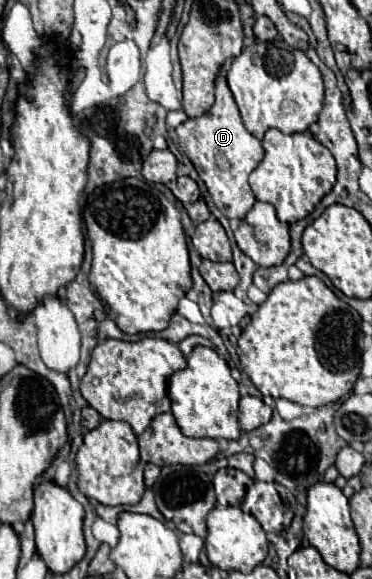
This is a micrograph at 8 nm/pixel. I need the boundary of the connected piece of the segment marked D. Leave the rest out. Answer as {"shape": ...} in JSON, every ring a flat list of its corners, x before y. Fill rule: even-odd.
{"shape":[[226,61,217,75,217,93,213,107,195,119,187,119,181,123,177,131,179,149,187,155,192,162,199,177,205,181,209,195,213,197,215,207,227,217,227,219,243,219,245,213,253,207,255,195,249,187,249,173,259,165,265,151,257,137,253,137,239,115,237,103,233,99,233,93,225,81,225,75,231,67,231,62]]}

